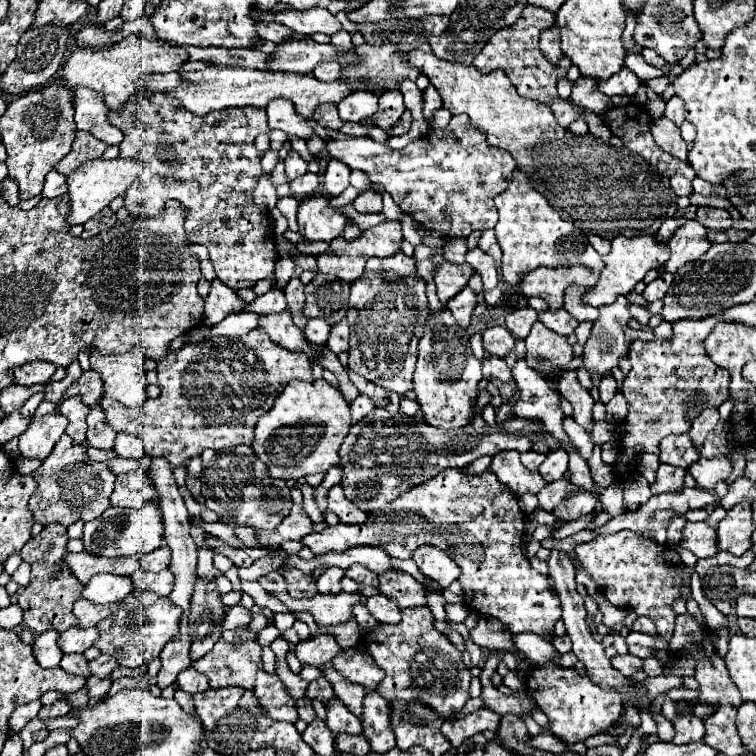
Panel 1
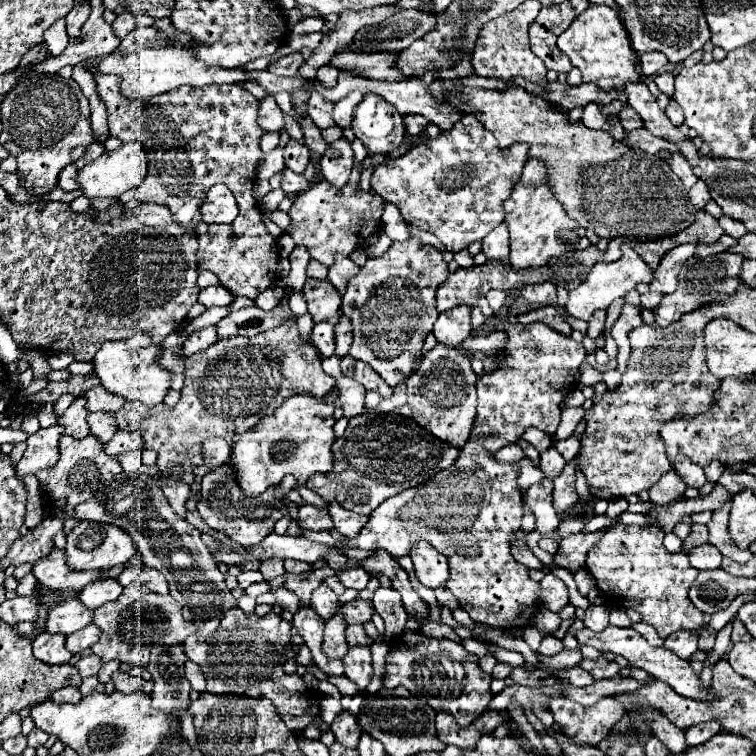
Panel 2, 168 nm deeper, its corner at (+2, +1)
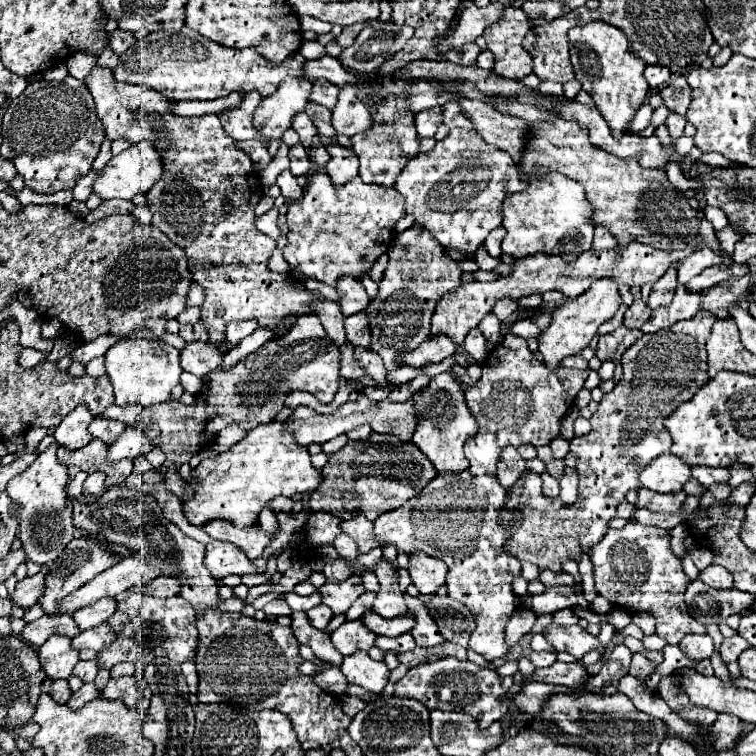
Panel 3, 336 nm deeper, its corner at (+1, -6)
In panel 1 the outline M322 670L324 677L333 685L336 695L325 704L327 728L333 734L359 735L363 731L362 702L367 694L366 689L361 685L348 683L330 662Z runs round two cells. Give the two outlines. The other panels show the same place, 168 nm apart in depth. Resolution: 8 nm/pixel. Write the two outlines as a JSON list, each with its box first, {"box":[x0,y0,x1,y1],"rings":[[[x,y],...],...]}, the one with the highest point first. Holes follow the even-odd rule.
[{"box":[322,662,367,718],"rings":[[[330,662],[326,663],[322,670],[324,677],[333,685],[335,695],[338,699],[342,699],[355,716],[362,718],[362,702],[367,694],[366,689],[361,685],[348,683],[347,680],[344,680],[344,677],[340,676],[340,673],[333,668]]]},{"box":[325,696,362,735],"rings":[[[337,696],[333,697],[325,704],[325,708],[325,723],[333,734],[349,733],[350,735],[359,735],[362,733],[362,718],[355,716],[342,699],[338,699]]]}]

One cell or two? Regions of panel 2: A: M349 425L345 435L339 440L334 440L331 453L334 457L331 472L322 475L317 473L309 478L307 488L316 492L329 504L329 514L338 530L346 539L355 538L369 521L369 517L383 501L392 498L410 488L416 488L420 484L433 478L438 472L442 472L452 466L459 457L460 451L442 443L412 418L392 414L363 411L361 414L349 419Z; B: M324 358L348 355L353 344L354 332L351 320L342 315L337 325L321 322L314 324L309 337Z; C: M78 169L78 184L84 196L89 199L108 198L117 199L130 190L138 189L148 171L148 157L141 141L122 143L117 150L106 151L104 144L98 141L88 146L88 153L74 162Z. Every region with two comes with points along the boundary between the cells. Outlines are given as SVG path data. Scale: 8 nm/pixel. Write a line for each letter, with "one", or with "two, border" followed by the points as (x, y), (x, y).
A: two, border (329, 505), (336, 501), (345, 509), (369, 515)
B: two, border (334, 325), (334, 348), (336, 354)
C: two, border (105, 151), (91, 161), (78, 169)

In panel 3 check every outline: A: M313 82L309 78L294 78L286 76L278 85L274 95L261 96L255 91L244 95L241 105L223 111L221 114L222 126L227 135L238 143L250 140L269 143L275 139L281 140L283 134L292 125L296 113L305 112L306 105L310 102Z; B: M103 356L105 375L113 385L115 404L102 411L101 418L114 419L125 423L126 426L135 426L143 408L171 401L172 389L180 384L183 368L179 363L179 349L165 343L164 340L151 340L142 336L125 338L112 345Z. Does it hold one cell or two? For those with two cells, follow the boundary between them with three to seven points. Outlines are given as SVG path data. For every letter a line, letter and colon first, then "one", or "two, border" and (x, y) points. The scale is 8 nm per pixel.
A: two, border (263, 96), (253, 113), (252, 123), (267, 142)
B: two, border (115, 404), (136, 403), (143, 407)

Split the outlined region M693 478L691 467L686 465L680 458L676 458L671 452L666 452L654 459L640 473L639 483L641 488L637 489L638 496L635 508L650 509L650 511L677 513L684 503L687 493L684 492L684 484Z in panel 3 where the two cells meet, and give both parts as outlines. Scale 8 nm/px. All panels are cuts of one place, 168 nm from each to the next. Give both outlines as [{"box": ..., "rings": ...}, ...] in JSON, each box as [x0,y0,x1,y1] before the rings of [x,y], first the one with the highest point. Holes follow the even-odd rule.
[{"box":[640,452,693,493],"rings":[[[671,452],[654,459],[640,473],[641,488],[647,487],[657,493],[675,493],[682,491],[684,484],[693,478],[691,467]]]},{"box":[635,487,687,514],"rings":[[[647,487],[637,489],[638,496],[635,508],[650,509],[650,511],[667,512],[669,514],[677,513],[684,503],[687,493],[677,491],[675,493],[657,493]]]}]

